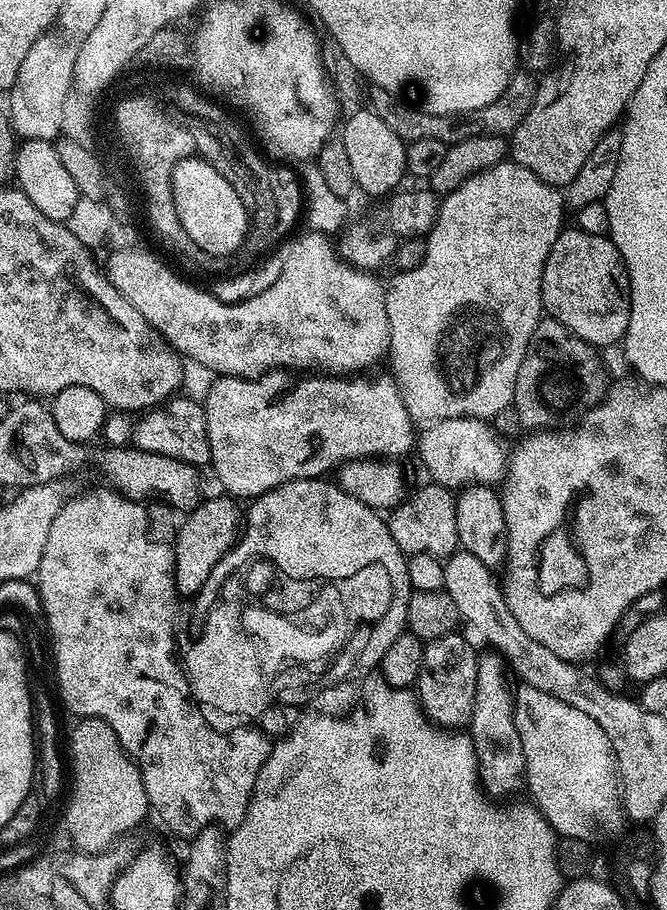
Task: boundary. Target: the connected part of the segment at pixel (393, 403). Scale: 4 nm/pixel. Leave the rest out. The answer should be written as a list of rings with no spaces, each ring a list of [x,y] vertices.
[[[292,370],[263,372],[251,380],[217,375],[202,403],[210,438],[210,468],[216,471],[223,491],[232,498],[255,498],[291,480],[327,477],[331,468],[339,470],[352,460],[400,458],[396,456],[413,451],[418,428],[404,405],[400,387],[391,375],[366,375],[370,374],[297,374]]]

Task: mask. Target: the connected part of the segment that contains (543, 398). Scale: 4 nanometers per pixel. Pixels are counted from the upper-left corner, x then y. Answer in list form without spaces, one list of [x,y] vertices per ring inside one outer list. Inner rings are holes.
[[[542,318],[528,343],[526,358],[518,366],[518,378],[514,382],[513,405],[516,406],[523,427],[528,430],[568,430],[583,421],[584,417],[597,408],[610,391],[608,376],[604,373],[601,353],[592,345],[578,338],[562,322]]]

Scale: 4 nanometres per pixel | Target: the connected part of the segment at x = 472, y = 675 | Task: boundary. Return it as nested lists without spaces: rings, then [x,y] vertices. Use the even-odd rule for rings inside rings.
[[[460,634],[443,636],[425,643],[422,670],[414,685],[424,714],[441,730],[464,730],[472,723],[474,694],[478,678],[478,652]]]

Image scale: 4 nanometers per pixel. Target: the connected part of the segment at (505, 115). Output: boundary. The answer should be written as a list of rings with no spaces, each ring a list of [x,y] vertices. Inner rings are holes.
[[[517,70],[513,72],[506,90],[502,90],[500,97],[490,102],[490,106],[482,106],[482,110],[465,112],[459,116],[424,112],[420,108],[394,98],[390,90],[382,90],[382,86],[377,84],[367,89],[366,96],[367,99],[368,96],[372,99],[370,107],[378,114],[378,118],[382,118],[382,122],[386,122],[386,126],[390,126],[390,130],[394,130],[394,134],[398,134],[406,142],[418,138],[438,138],[438,142],[449,145],[462,142],[471,136],[511,137],[516,127],[522,122],[522,118],[530,114],[530,106],[534,106],[537,83],[537,77],[533,73]]]

